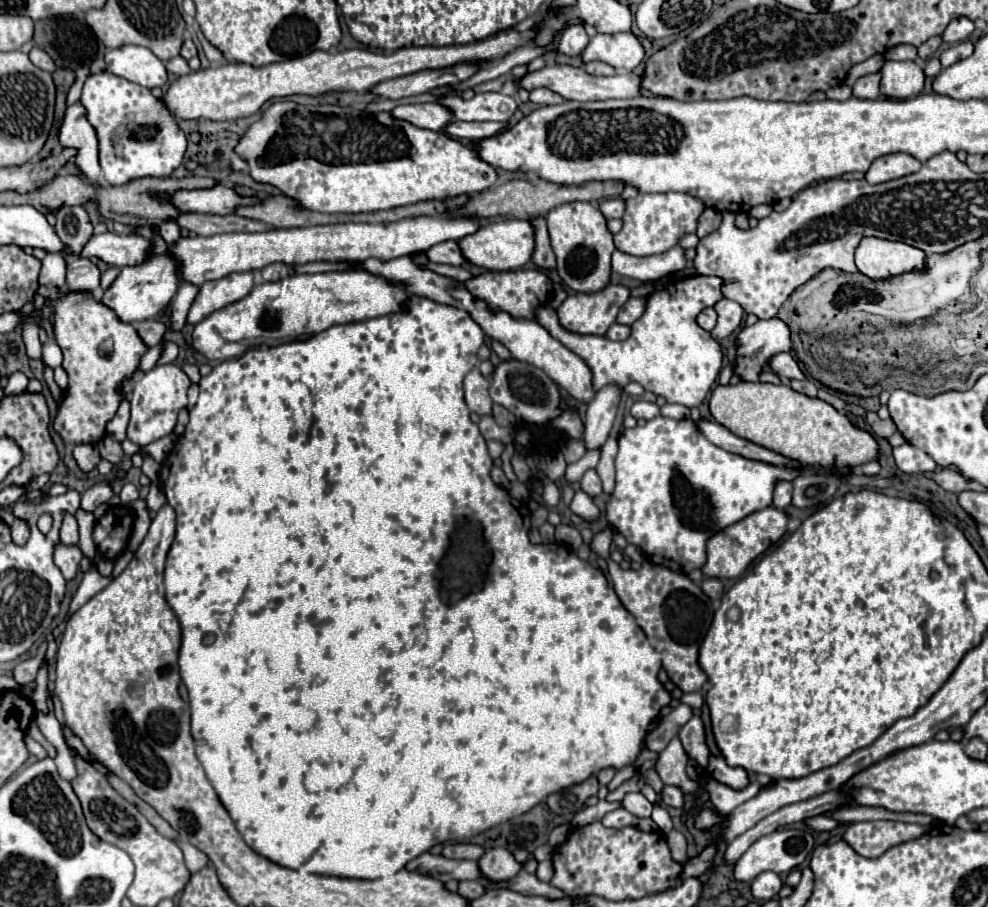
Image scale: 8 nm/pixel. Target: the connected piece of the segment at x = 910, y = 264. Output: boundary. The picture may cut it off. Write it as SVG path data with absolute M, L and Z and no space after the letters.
M864 237L856 247L856 267L870 279L888 279L924 267L926 253L902 241Z

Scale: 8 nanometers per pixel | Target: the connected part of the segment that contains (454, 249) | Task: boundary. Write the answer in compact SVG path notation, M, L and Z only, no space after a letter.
M444 241L444 243L438 243L434 247L430 247L426 251L428 259L432 263L448 263L448 265L464 265L466 263L466 257L462 255L460 247L458 247L458 241Z

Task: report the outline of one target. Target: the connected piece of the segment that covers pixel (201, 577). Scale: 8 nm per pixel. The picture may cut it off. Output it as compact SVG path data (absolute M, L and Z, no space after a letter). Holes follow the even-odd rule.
M410 295L402 305L402 311L398 313L374 317L368 321L348 323L348 325L334 325L306 341L284 343L268 349L250 349L238 359L218 363L210 375L200 379L200 397L198 397L198 403L190 409L190 423L186 425L184 435L178 439L176 447L172 449L172 455L168 455L168 459L160 467L160 483L164 487L168 503L176 511L176 537L166 559L164 587L166 587L166 601L178 615L178 621L182 627L182 645L180 645L178 665L180 665L182 683L188 689L196 757L200 759L208 781L212 783L220 803L236 823L236 829L242 833L244 841L258 855L282 867L294 869L298 873L334 875L334 877L348 877L348 879L380 879L384 875L394 875L394 871L404 869L408 861L430 851L438 843L460 841L460 839L478 835L494 825L500 825L512 817L518 817L530 811L548 795L564 787L586 781L590 775L594 775L604 767L622 769L624 765L634 763L634 759L644 747L646 733L652 729L652 721L656 719L660 709L670 703L670 693L658 681L660 659L656 651L650 647L646 635L636 625L634 617L626 611L626 607L622 607L620 599L616 597L614 589L608 585L602 571L594 569L588 561L582 561L572 551L568 551L568 559L566 559L566 547L560 549L558 543L532 545L529 540L531 525L529 508L524 503L516 507L510 495L492 481L490 469L494 463L488 455L488 447L484 437L478 431L478 425L472 423L470 419L470 411L464 401L464 385L462 385L466 373L478 365L476 353L482 343L484 343L484 331L480 329L478 323L472 321L472 317L466 311L450 305L434 303L432 299L426 299L426 297ZM206 633L214 633L216 643L204 645L202 639Z

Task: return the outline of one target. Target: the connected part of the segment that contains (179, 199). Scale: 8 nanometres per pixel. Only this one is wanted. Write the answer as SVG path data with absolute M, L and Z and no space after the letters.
M216 185L212 189L198 189L198 191L178 191L172 197L174 205L180 211L190 213L212 213L212 215L228 215L238 205L250 205L258 199L254 197L240 197L228 185Z

